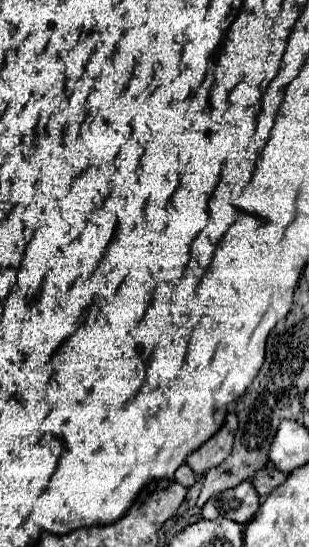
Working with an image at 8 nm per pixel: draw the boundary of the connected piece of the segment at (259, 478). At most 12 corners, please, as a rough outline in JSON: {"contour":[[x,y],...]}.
{"contour":[[275,468],[255,472],[251,484],[261,498],[285,482]]}

